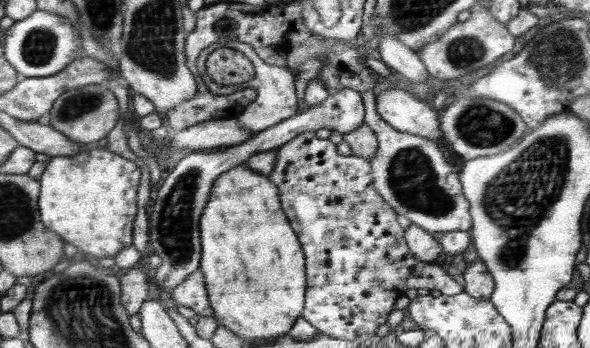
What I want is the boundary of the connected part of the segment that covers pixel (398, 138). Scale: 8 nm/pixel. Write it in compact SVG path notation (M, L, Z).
M366 90L360 95L364 103L364 123L374 131L378 141L374 157L369 163L372 165L374 188L377 188L382 200L400 216L426 232L469 231L472 227L469 204L462 194L458 167L446 162L435 141L417 134L400 132L386 122L377 112L376 96L372 90Z

